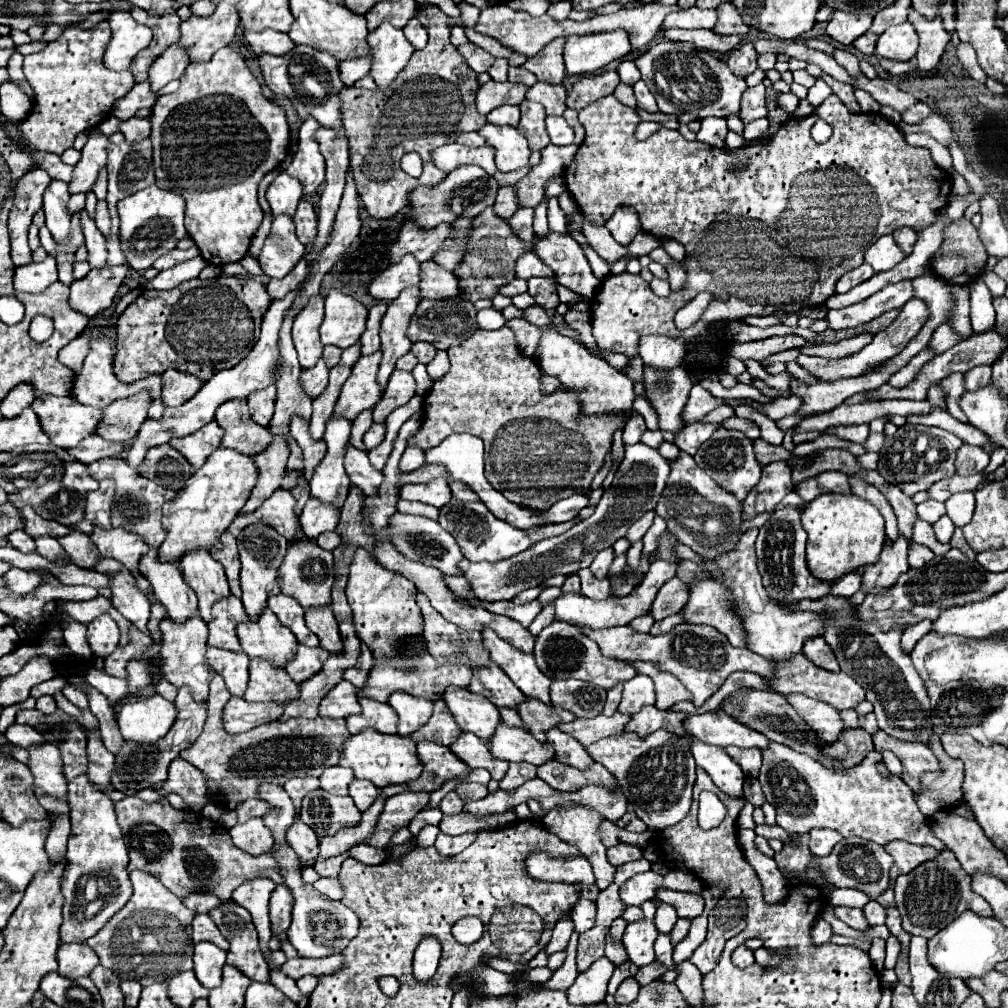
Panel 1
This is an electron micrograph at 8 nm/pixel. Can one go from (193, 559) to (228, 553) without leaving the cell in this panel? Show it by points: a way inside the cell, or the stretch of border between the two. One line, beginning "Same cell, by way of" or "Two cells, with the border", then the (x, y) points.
Two cells, with the border (209, 549), (212, 558), (220, 562), (220, 564), (222, 564), (222, 566), (224, 567), (225, 575), (231, 593)

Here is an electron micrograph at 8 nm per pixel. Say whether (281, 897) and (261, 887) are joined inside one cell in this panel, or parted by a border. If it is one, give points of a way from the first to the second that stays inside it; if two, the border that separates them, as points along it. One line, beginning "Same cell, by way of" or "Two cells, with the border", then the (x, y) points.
Two cells, with the border (273, 935), (269, 915), (269, 901), (272, 892), (276, 889), (277, 885)

